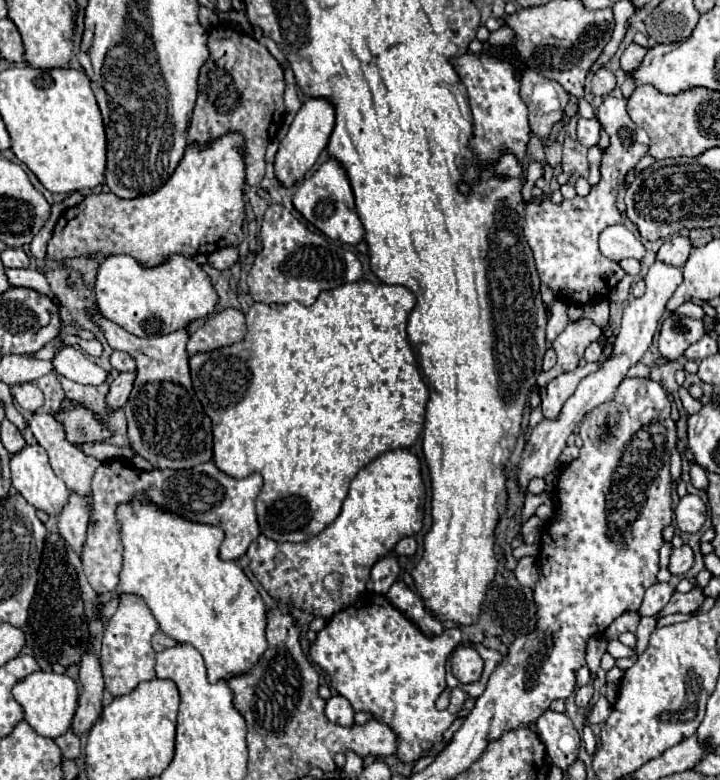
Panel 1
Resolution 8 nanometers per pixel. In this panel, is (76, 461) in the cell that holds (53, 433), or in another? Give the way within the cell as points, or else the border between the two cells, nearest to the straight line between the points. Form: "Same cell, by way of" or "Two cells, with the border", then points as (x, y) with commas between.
Same cell, by way of (74, 461)

